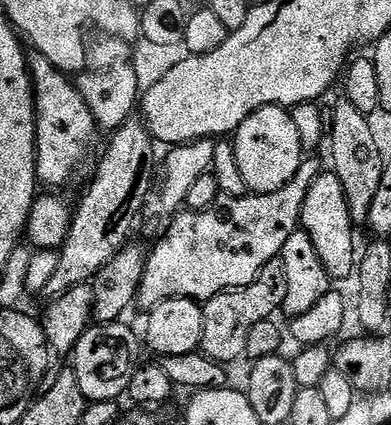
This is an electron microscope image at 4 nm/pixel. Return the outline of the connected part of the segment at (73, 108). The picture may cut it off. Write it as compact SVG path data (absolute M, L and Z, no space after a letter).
M36 53L30 61L30 72L36 90L36 179L41 186L49 185L49 190L60 191L76 177L76 172L92 157L92 148L96 145L98 126L94 115L90 115L90 107L86 107L86 99L82 99L79 88L70 82L69 74L56 69L46 55Z

